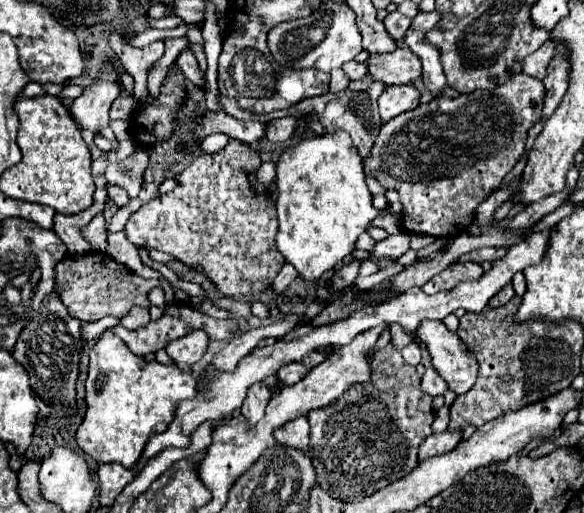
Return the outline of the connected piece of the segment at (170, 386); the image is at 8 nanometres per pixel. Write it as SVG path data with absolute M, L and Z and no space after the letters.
M104 331L90 349L90 371L86 379L88 411L76 431L78 447L98 463L122 463L132 469L140 459L140 449L152 433L162 433L178 401L196 395L196 377L176 363L162 365L144 361L110 331Z

